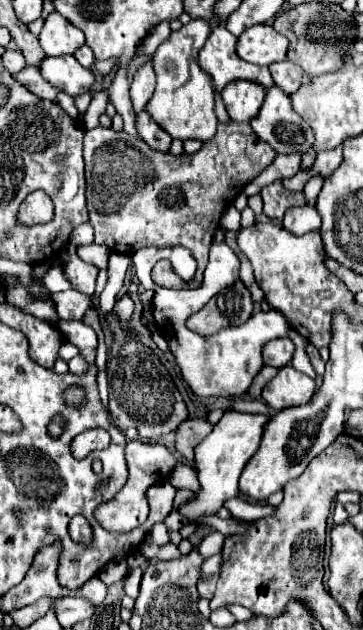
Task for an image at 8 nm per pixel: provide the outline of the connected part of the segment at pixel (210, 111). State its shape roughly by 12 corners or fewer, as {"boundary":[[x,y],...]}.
{"boundary":[[192,19],[152,55],[146,105],[176,139],[216,135],[212,77],[196,63],[212,27]]}

